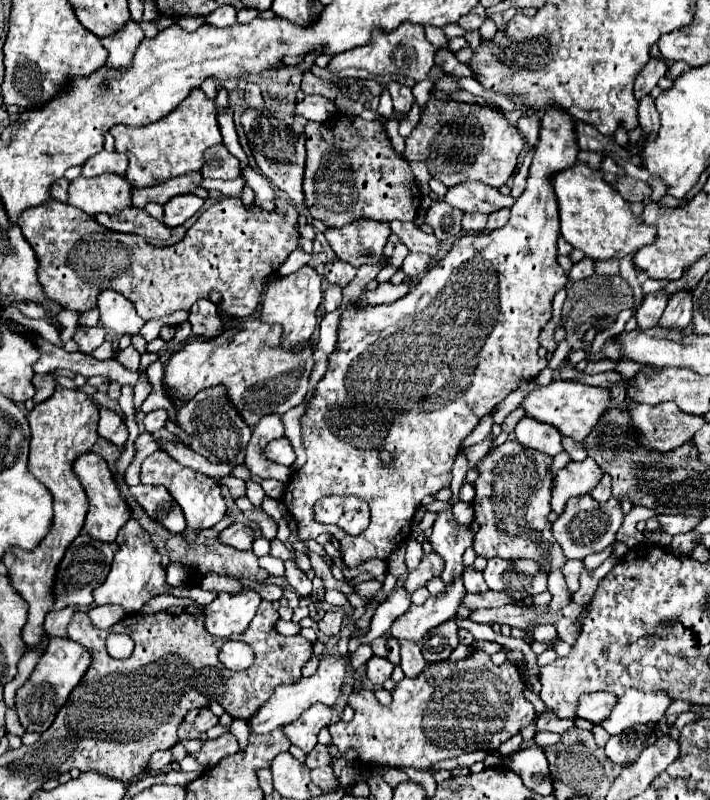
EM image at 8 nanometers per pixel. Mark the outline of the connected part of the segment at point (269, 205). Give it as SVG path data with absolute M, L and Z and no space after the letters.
M247 165L243 169L243 179L245 183L255 191L255 203L263 209L263 211L273 211L275 209L275 191L271 187L271 183L261 177L259 173L255 173L255 169L251 165Z

